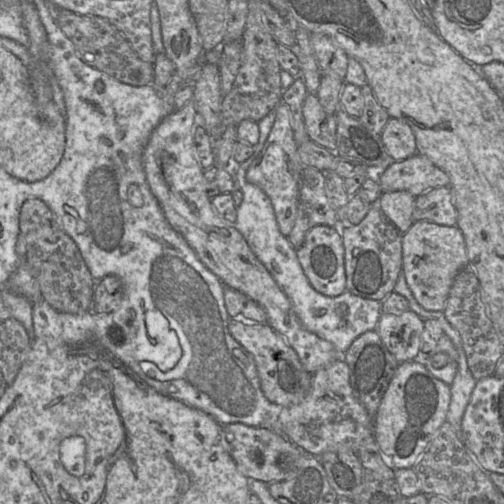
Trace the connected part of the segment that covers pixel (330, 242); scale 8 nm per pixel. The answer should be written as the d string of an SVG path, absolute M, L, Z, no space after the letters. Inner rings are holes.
M324 225L312 227L306 234L303 245L296 252L304 274L317 292L336 297L346 291L344 246L338 227Z

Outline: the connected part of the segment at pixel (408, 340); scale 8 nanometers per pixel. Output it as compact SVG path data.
M407 310L397 314L382 313L375 331L400 364L414 361L420 354L423 329L424 320Z

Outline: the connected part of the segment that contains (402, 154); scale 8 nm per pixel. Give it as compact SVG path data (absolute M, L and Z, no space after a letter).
M390 117L380 136L393 160L401 161L417 154L416 140L412 129L401 120Z

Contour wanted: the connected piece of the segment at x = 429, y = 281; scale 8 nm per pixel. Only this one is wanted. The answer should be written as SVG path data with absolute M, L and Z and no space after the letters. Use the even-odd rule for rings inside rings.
M414 221L403 233L402 257L402 274L415 300L425 310L443 312L455 277L469 263L460 229L457 226L443 226L429 221Z

